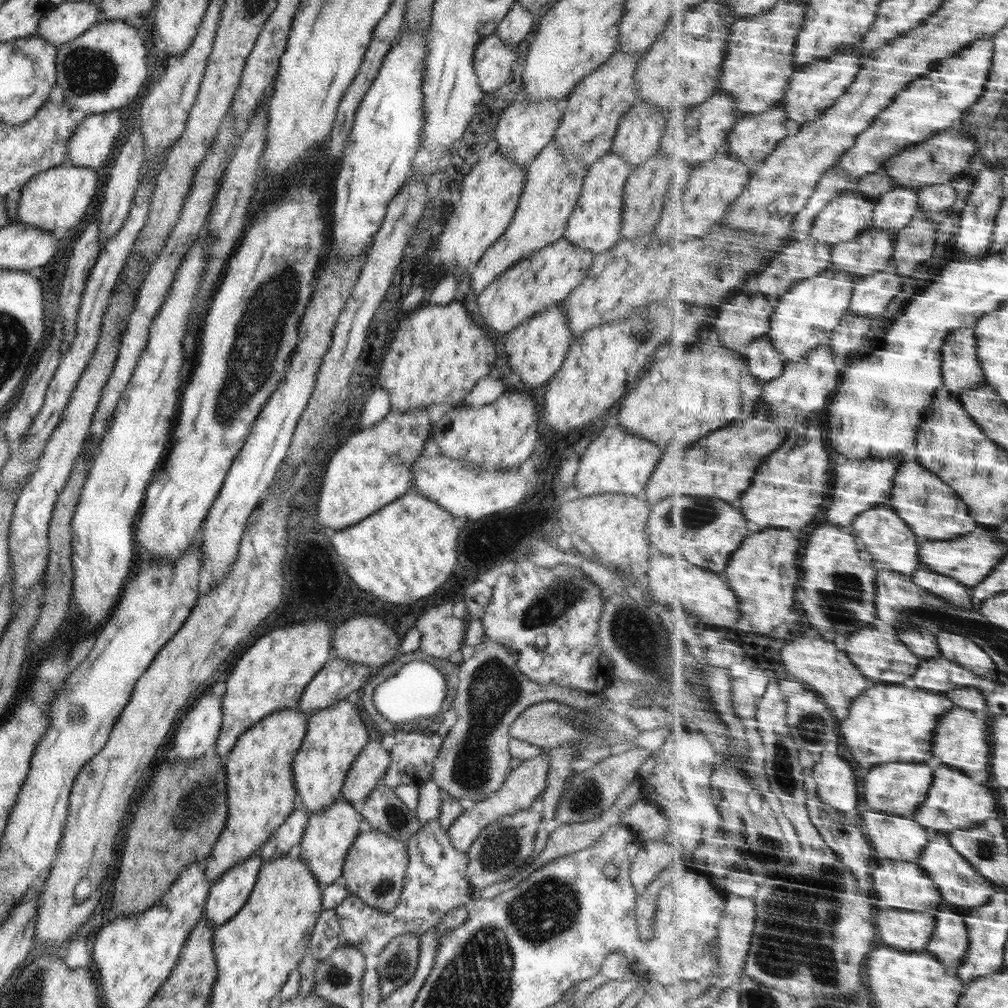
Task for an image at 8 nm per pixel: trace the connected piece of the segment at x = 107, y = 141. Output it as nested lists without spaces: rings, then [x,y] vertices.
[[[119,110],[86,115],[70,137],[66,164],[98,168],[116,152],[116,138],[122,136],[124,123]]]

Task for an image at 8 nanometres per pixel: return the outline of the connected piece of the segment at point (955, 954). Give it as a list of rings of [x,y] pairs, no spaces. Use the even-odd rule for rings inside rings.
[[[944,908],[936,914],[937,929],[928,951],[935,954],[952,971],[958,971],[971,947],[969,926],[962,914]]]

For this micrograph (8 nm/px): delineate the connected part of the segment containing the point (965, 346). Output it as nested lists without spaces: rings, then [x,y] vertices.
[[[976,329],[954,331],[943,346],[945,386],[958,394],[982,385],[990,386],[979,355]]]

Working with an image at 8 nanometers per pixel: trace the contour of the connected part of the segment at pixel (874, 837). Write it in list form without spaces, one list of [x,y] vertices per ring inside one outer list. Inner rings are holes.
[[[870,810],[864,814],[864,820],[879,860],[892,858],[918,863],[925,846],[930,844],[928,827],[913,816]]]

